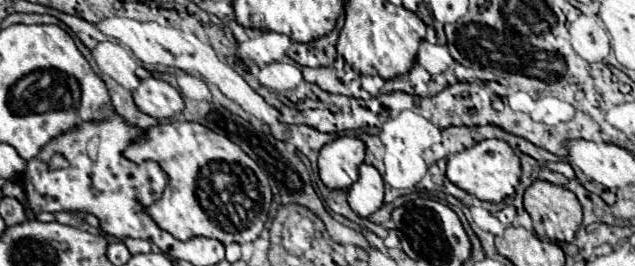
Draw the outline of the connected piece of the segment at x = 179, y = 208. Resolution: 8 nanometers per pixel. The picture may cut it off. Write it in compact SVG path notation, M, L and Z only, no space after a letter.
M159 122L143 132L141 142L131 142L123 156L135 164L143 164L147 160L157 162L167 174L167 186L163 196L149 206L141 206L145 214L149 214L155 224L169 232L179 240L189 240L195 236L219 238L225 244L247 244L253 242L265 228L269 206L271 206L271 186L265 172L251 160L237 144L233 144L227 136L219 136L217 132L195 124L195 122Z

